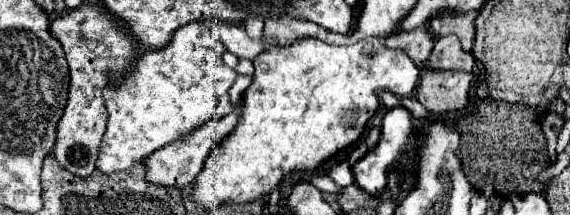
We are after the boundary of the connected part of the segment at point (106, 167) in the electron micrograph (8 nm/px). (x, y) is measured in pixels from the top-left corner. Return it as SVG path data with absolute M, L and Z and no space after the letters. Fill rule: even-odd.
M188 23L176 29L174 37L164 49L158 51L146 51L132 63L130 71L120 79L112 81L104 87L104 105L108 111L108 127L102 135L100 149L98 149L98 161L96 169L104 175L112 175L118 171L130 169L134 163L144 161L148 155L158 151L160 147L174 143L200 125L226 117L232 113L232 105L228 99L228 89L232 87L238 73L224 65L222 53L224 43L220 41L220 35L212 29L208 29L204 23Z

